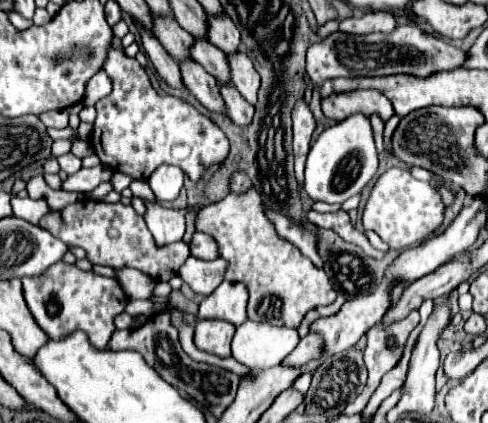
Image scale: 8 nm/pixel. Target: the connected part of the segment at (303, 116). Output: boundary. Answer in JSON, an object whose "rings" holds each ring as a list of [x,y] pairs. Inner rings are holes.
{"rings":[[[301,99],[293,107],[293,155],[295,155],[295,177],[299,183],[303,183],[303,167],[305,167],[305,157],[309,153],[309,143],[311,135],[317,127],[313,113],[309,111],[307,103]]]}

